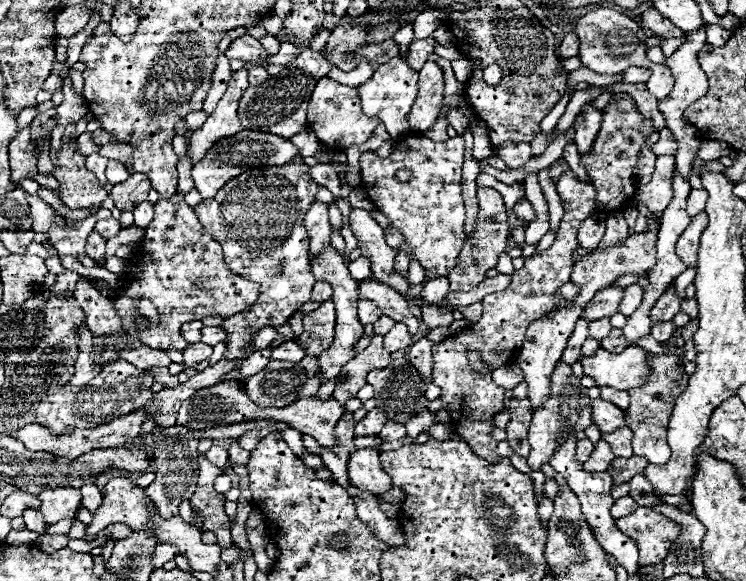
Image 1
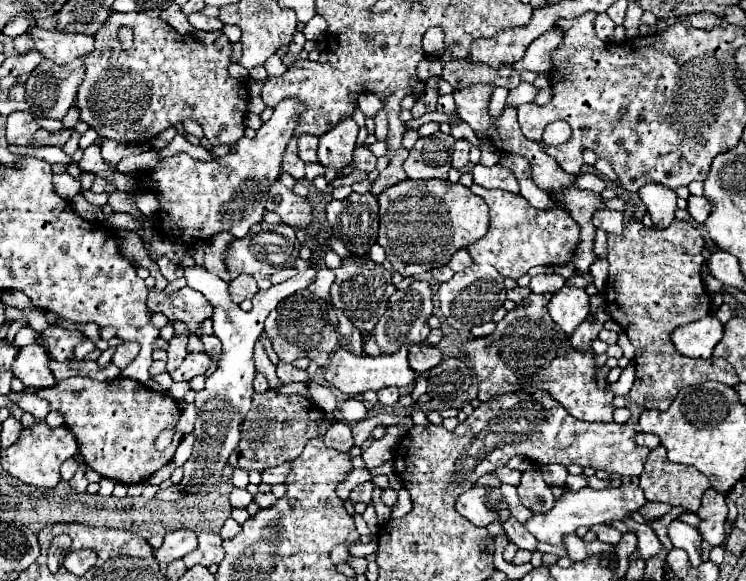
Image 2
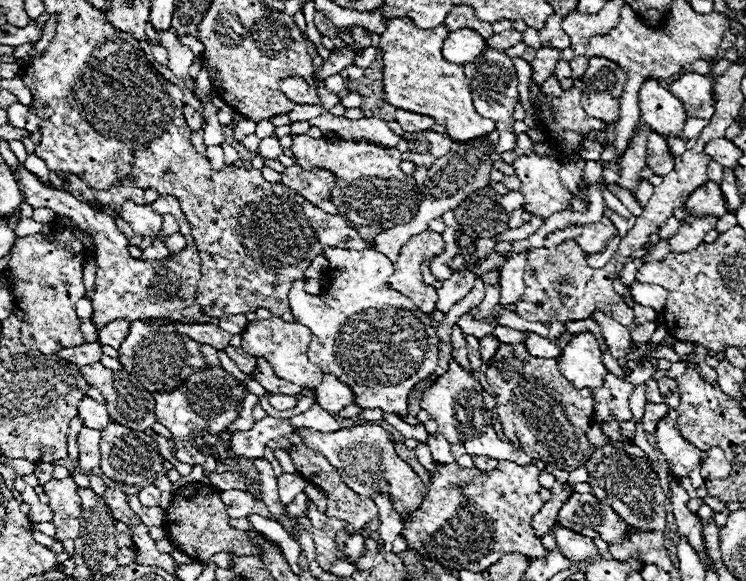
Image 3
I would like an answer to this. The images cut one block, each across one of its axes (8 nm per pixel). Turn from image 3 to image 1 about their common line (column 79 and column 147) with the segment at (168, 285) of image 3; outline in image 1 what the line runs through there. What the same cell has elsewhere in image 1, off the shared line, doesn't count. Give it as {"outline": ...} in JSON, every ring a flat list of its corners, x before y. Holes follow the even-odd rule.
{"outline":[[144,200,132,212,134,212,134,224,138,228,148,228,148,224,152,222,152,216,154,216,154,204]]}

